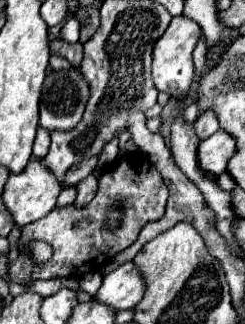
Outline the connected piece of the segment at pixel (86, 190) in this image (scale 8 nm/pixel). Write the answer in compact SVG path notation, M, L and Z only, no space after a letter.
M89 175L89 177L85 177L85 181L81 181L81 183L77 185L75 205L77 205L77 207L87 205L87 203L95 197L95 193L97 193L97 177L95 177L95 175Z

